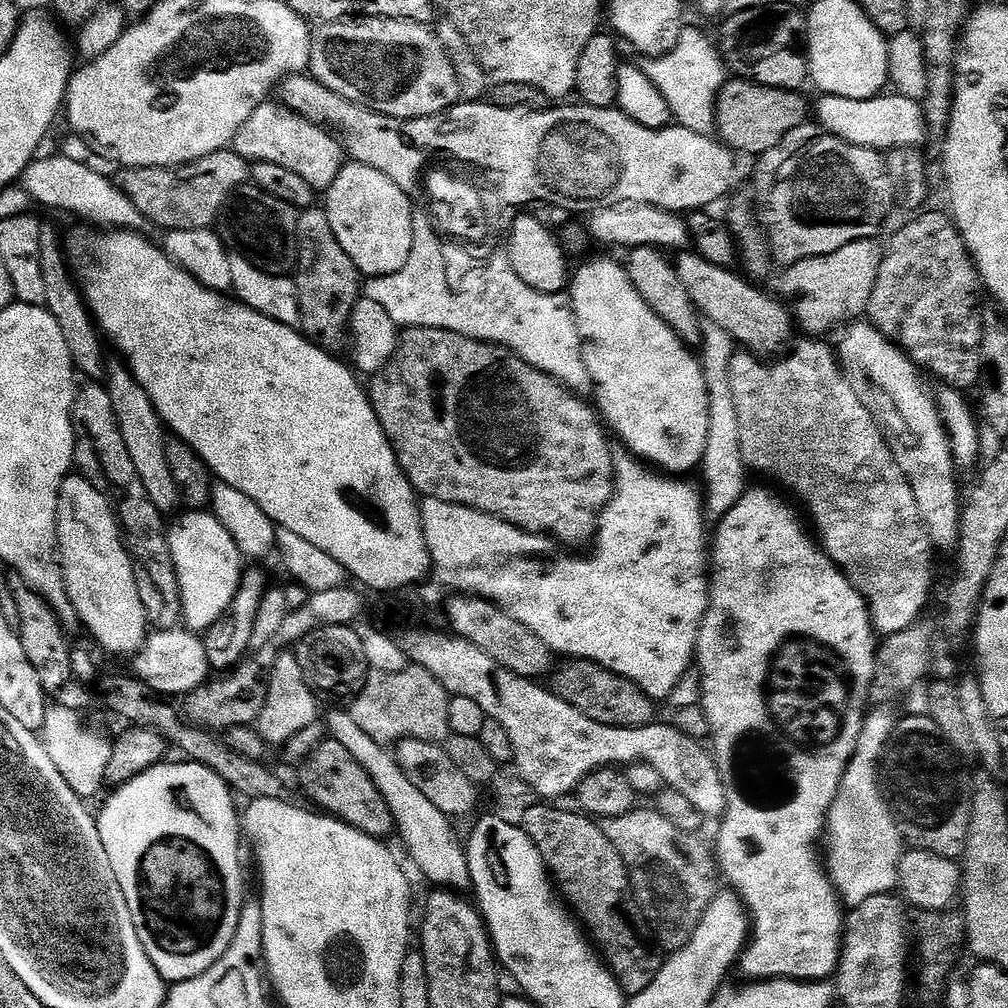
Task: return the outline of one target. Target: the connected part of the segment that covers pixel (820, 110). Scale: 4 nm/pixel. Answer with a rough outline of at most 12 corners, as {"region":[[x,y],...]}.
{"region":[[899,94],[821,95],[814,116],[854,146],[919,149],[928,120]]}

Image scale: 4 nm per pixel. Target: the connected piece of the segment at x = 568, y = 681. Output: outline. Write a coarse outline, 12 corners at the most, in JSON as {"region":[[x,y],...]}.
{"region":[[589,660],[555,669],[557,696],[611,728],[642,728],[657,705]]}

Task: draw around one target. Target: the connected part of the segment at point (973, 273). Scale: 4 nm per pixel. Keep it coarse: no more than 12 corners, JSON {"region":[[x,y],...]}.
{"region":[[951,215],[883,249],[867,319],[941,385],[982,380],[982,281]]}

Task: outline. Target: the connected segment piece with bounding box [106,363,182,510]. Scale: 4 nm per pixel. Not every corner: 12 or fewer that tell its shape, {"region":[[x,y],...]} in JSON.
{"region":[[123,363],[106,387],[144,495],[181,503],[166,425]]}

